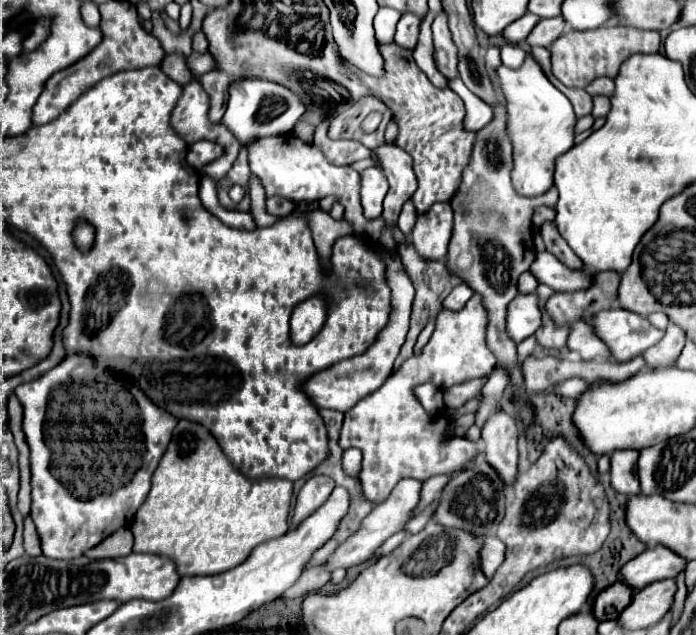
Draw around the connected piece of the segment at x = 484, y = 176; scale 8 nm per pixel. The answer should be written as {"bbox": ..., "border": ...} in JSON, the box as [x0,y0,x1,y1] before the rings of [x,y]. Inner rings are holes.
{"bbox":[448,112,558,390],"border":[[[494,112],[490,124],[476,132],[470,162],[464,168],[462,184],[452,198],[454,232],[448,244],[448,268],[470,284],[470,288],[486,300],[488,330],[486,340],[498,358],[498,366],[508,366],[510,382],[524,390],[524,378],[516,366],[516,344],[506,332],[508,304],[518,296],[518,278],[536,258],[532,242],[532,214],[538,206],[554,206],[558,190],[552,186],[546,194],[528,198],[520,196],[510,182],[512,142],[506,132],[506,112]],[[526,246],[530,250],[526,252]]]}

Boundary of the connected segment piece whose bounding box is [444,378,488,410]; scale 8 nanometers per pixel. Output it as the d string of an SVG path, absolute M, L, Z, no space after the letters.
M488 378L470 380L470 382L464 382L464 384L458 384L458 386L450 388L450 390L446 390L446 392L444 392L444 402L446 402L446 406L452 408L452 410L460 408L462 404L466 404L470 398L474 398L474 396L482 390L482 386L484 386L486 380L488 380Z

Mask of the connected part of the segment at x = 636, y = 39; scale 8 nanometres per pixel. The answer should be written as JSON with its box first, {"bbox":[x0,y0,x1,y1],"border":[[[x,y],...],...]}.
{"bbox":[552,26,660,88],"border":[[[604,26],[598,30],[570,30],[552,44],[552,72],[570,88],[586,88],[600,76],[616,78],[620,64],[632,54],[656,54],[660,50],[660,32],[646,32],[630,26]]]}

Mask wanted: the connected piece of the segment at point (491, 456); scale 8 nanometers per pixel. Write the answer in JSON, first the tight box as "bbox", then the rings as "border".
{"bbox":[482,412,518,486],"border":[[[506,412],[490,414],[482,428],[482,448],[486,462],[498,472],[506,486],[518,476],[518,426]]]}

